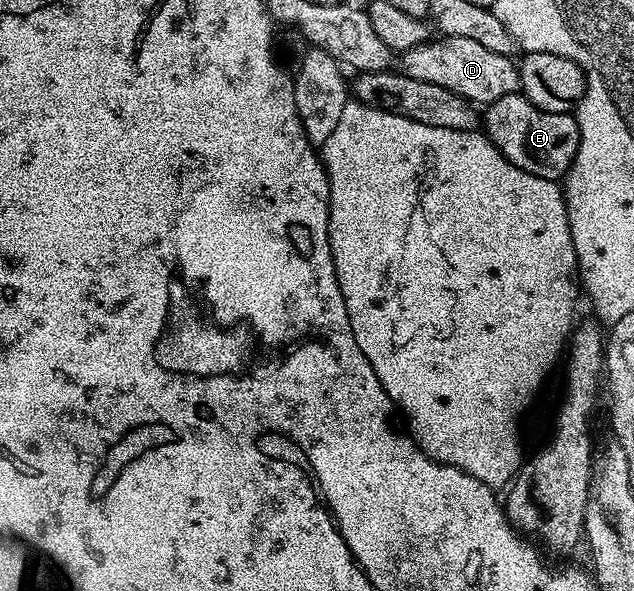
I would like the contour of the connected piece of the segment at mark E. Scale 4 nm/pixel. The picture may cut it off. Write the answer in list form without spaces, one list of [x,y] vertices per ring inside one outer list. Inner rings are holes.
[[[511,92],[506,98],[487,105],[482,112],[482,128],[510,163],[547,180],[567,177],[580,145],[578,122],[572,112],[538,110],[520,92]]]

